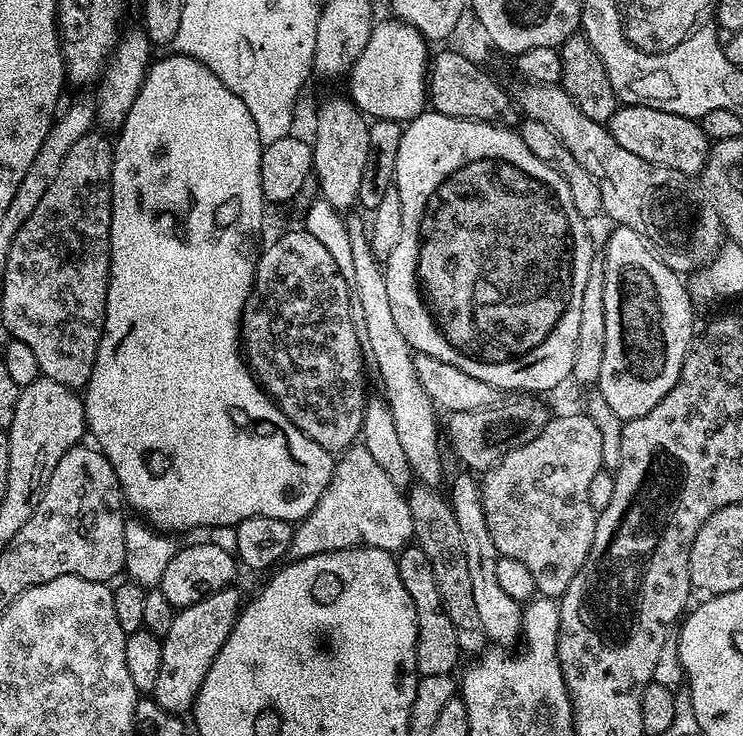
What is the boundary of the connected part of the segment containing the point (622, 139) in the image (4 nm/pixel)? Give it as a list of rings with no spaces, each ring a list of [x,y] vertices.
[[[626,104],[617,107],[606,127],[614,142],[618,142],[618,146],[630,150],[630,154],[638,154],[638,158],[646,158],[646,162],[678,170],[693,178],[699,177],[704,171],[710,141],[708,135],[700,129],[699,123],[691,116],[654,110],[645,104]]]

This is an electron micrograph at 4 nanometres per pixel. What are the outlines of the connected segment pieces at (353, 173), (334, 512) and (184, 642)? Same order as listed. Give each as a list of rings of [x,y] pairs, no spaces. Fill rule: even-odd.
[[[341,94],[328,100],[316,112],[316,137],[311,137],[312,171],[314,184],[320,187],[319,195],[332,207],[339,210],[356,208],[360,199],[362,186],[362,170],[366,170],[366,154],[370,154],[369,117],[357,108],[355,102],[347,95]]]
[[[353,446],[335,461],[332,477],[322,498],[318,498],[318,506],[293,527],[288,556],[301,560],[347,548],[377,548],[396,554],[401,548],[409,547],[413,540],[407,495],[390,482],[382,466],[374,462],[370,450]]]
[[[229,586],[202,598],[202,602],[194,602],[194,606],[186,606],[177,611],[170,634],[162,637],[162,667],[158,673],[158,683],[150,693],[151,699],[162,706],[162,710],[170,710],[170,714],[183,717],[184,712],[191,713],[196,707],[198,690],[202,690],[202,682],[206,682],[206,674],[218,658],[218,650],[226,642],[236,617],[240,614],[242,599]]]

